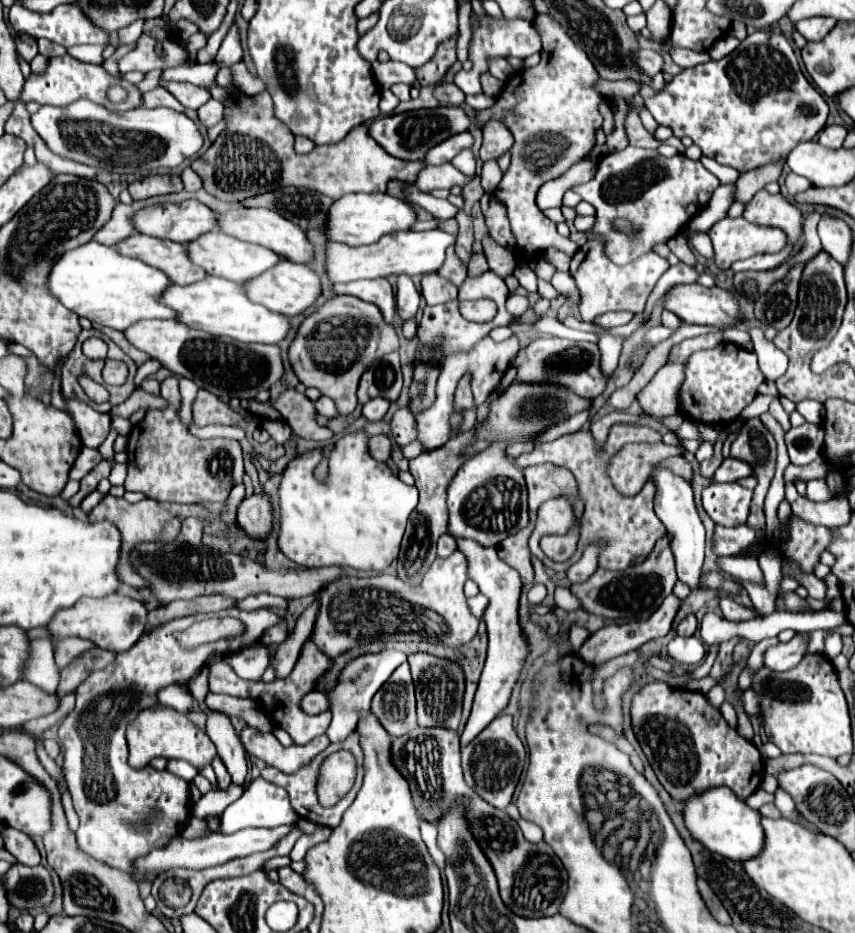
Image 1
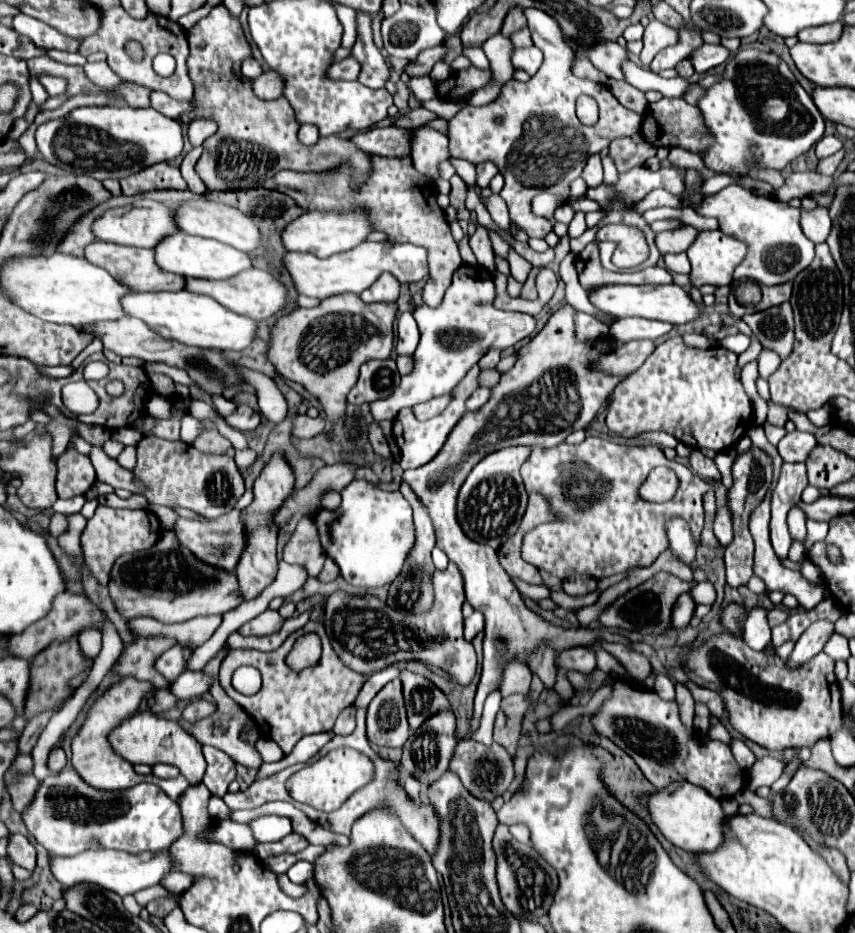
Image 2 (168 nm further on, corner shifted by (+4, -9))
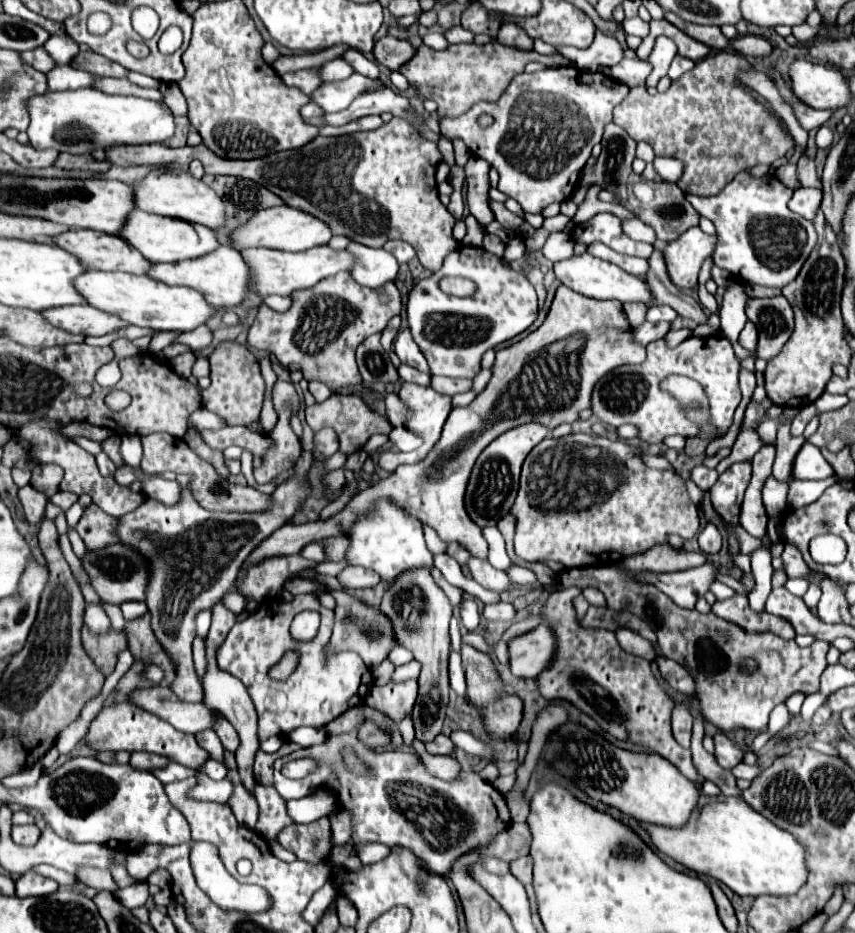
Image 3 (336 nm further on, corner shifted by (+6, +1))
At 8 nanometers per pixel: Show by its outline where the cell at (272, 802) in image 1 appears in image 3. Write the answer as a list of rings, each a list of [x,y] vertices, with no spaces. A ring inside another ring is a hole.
[[[321,788],[305,798],[289,800],[287,810],[289,810],[289,816],[293,818],[293,822],[309,824],[309,822],[315,822],[323,816],[329,816],[337,808],[337,804],[339,804],[337,796],[331,790]]]

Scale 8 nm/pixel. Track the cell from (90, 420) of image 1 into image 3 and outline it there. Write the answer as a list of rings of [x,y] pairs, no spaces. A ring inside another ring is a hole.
[[[142,475],[138,476],[142,483],[142,491],[147,494],[147,498],[159,500],[167,506],[173,506],[175,502],[179,502],[181,498],[181,486],[176,480],[165,480],[161,477],[145,478]]]

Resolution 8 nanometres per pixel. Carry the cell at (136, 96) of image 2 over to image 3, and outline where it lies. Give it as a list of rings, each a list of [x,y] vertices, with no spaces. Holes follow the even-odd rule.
[[[87,50],[87,52],[79,52],[79,58],[75,58],[75,62],[71,64],[75,68],[83,68],[91,74],[97,74],[97,76],[113,76],[113,78],[123,78],[127,74],[127,70],[109,60],[109,58],[103,58],[99,54],[95,54],[93,50]]]

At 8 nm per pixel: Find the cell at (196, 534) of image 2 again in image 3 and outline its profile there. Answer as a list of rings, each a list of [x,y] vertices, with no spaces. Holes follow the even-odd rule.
[[[303,452],[295,464],[295,476],[291,480],[287,480],[285,484],[281,484],[275,494],[273,494],[273,506],[265,512],[259,514],[249,514],[249,512],[209,512],[203,506],[199,506],[199,502],[195,502],[195,498],[191,496],[191,492],[185,488],[183,490],[183,498],[177,506],[163,506],[161,502],[155,500],[147,500],[145,504],[141,504],[137,510],[133,510],[131,514],[125,514],[117,520],[117,528],[115,528],[115,536],[119,538],[121,544],[127,544],[135,550],[141,550],[143,554],[147,554],[147,564],[149,564],[149,584],[147,584],[147,608],[151,614],[151,628],[153,634],[157,636],[159,644],[165,648],[167,656],[171,658],[171,662],[175,664],[175,672],[177,678],[173,680],[173,684],[169,686],[173,690],[173,694],[179,700],[185,702],[201,702],[203,700],[203,688],[199,684],[199,678],[195,674],[193,668],[193,658],[191,658],[191,646],[193,646],[193,638],[195,638],[195,616],[201,610],[213,608],[213,604],[219,602],[219,598],[223,594],[227,594],[231,590],[231,586],[235,586],[235,578],[239,574],[241,564],[245,562],[245,558],[251,554],[251,550],[257,548],[257,544],[267,538],[269,534],[273,534],[277,528],[281,528],[287,518],[291,518],[291,514],[297,512],[299,502],[307,500],[309,496],[309,486],[303,484],[303,474],[308,472],[311,466],[311,454]]]

